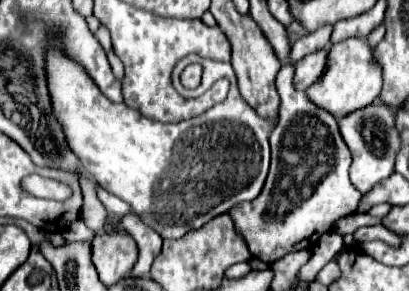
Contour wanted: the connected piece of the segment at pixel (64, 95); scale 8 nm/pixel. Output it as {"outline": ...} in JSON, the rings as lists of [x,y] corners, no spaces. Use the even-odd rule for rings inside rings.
{"outline":[[[52,44],[50,52],[46,52],[46,80],[50,88],[50,100],[52,100],[54,116],[58,116],[58,122],[64,128],[64,136],[70,144],[70,150],[82,162],[84,172],[88,172],[104,190],[130,204],[132,212],[138,214],[140,220],[152,230],[156,230],[162,238],[182,238],[192,228],[202,228],[208,220],[228,212],[236,204],[254,200],[264,186],[268,166],[270,166],[268,136],[274,124],[258,116],[244,102],[244,98],[238,92],[232,66],[228,62],[216,62],[210,58],[190,54],[176,64],[172,74],[172,82],[176,90],[186,96],[202,96],[220,78],[230,80],[230,92],[224,102],[212,106],[210,110],[206,110],[204,114],[192,120],[178,122],[178,124],[162,124],[138,114],[138,110],[126,104],[110,102],[94,84],[94,80],[88,76],[88,72],[82,70],[82,66],[76,60],[70,60],[70,56],[66,56],[66,52],[58,48],[58,44]],[[192,62],[202,64],[204,74],[196,90],[186,90],[180,84],[180,74]]]}

